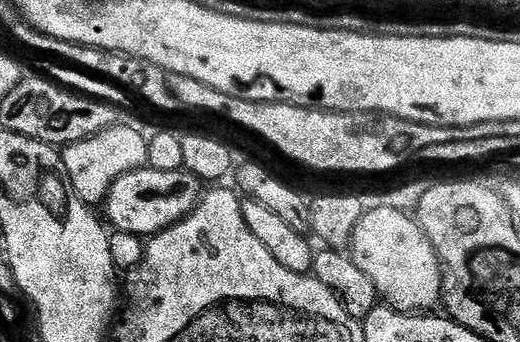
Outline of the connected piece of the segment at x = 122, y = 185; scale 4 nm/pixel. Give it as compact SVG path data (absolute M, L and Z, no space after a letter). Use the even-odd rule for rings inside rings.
M150 168L134 170L118 178L111 191L107 193L106 221L121 232L140 236L160 234L165 228L182 220L184 215L191 214L204 193L204 183L200 182L197 175L189 174L184 169L173 172L161 172Z

